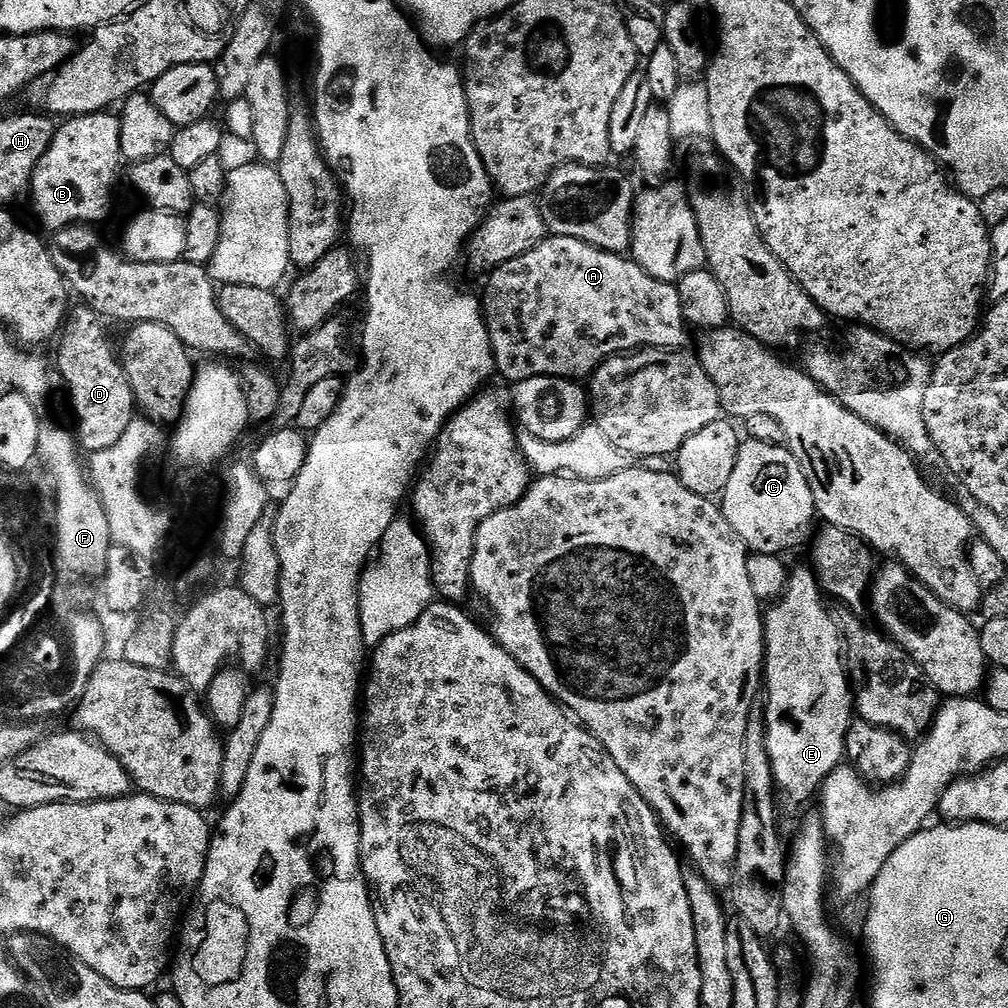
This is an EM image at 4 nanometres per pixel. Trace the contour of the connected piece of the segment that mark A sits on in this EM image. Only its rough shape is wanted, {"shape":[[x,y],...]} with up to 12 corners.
{"shape":[[549,235],[482,292],[496,372],[680,350],[676,284]]}

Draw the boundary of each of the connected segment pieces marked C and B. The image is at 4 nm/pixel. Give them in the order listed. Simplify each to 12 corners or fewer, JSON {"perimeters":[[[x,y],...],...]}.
{"perimeters":[[[741,443],[722,493],[747,548],[794,551],[817,519],[787,447]],[[120,116],[65,119],[30,185],[49,233],[116,208]]]}

